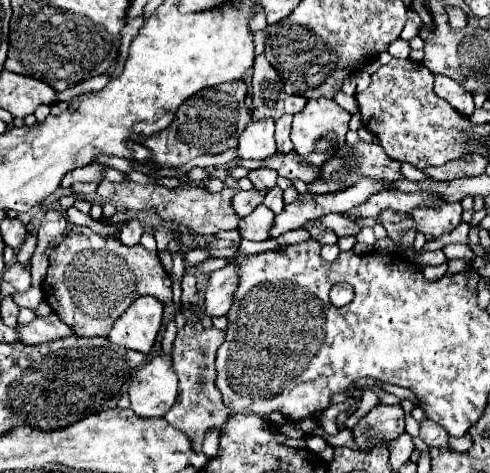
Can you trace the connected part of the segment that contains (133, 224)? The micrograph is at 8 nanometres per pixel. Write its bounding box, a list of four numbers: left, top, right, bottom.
[118,218,144,246]

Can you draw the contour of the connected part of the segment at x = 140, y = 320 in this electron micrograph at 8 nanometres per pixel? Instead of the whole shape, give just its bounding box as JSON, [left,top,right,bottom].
[108,296,164,354]

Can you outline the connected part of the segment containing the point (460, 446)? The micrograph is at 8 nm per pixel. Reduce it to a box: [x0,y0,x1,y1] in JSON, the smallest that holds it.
[449,434,472,452]

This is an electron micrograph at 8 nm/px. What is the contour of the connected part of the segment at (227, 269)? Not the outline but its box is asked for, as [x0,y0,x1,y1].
[202,264,238,318]

